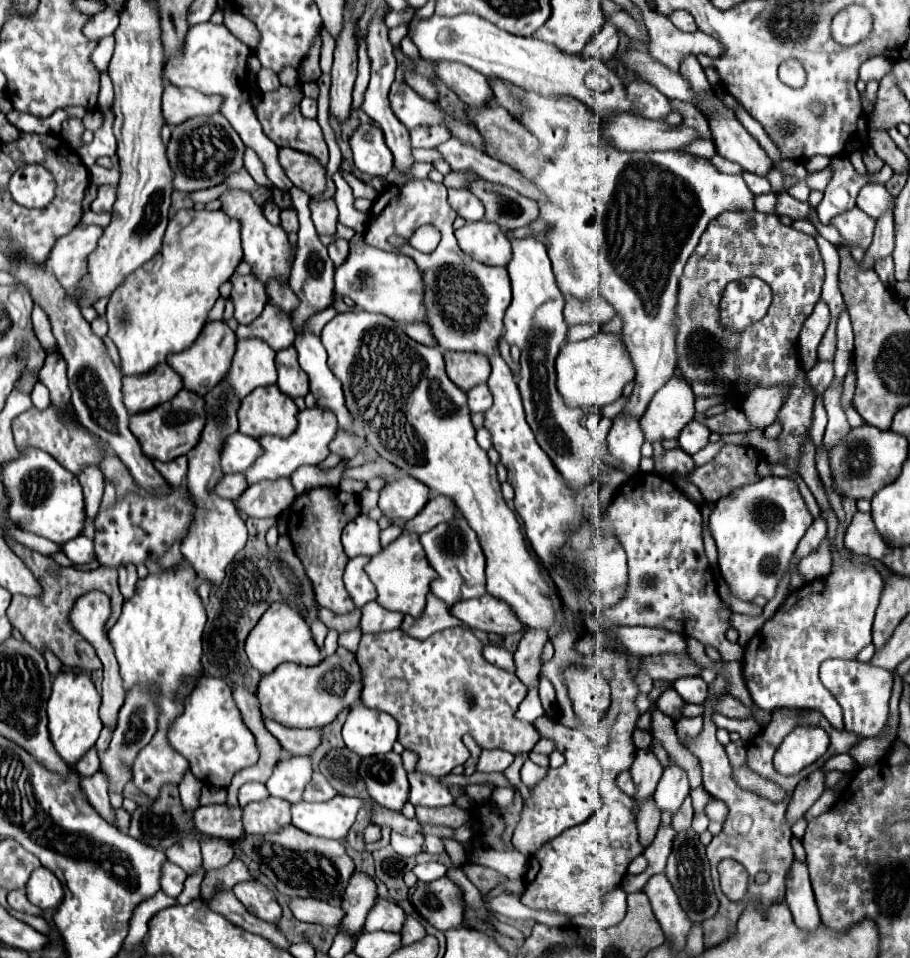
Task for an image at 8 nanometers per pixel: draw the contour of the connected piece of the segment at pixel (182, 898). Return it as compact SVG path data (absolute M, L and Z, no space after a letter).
M202 866L200 870L196 870L196 874L190 874L186 878L186 886L184 886L182 894L178 896L178 904L188 904L188 902L192 902L200 894L200 882L202 882L204 874L206 874L206 870Z

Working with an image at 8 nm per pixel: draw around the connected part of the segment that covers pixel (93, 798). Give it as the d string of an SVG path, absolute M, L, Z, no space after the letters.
M100 770L94 776L88 778L80 778L80 786L84 790L84 796L88 798L90 806L110 824L114 824L114 814L112 814L112 806L108 802L108 778L104 778L104 774L100 774Z

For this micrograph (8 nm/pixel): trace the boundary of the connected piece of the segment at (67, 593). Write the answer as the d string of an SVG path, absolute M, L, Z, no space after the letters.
M6 538L6 542L8 542L10 550L26 562L26 566L32 570L32 574L44 588L44 594L38 598L12 596L12 604L8 608L8 618L10 618L12 626L18 628L22 632L22 636L40 652L44 652L44 648L50 648L62 660L62 664L66 668L76 668L76 670L84 670L84 672L102 668L102 662L96 656L96 650L92 648L92 644L86 642L80 634L76 634L76 630L72 630L72 624L68 622L68 612L72 610L76 598L80 598L82 594L88 594L90 590L112 590L112 610L114 610L112 624L114 624L120 616L122 602L124 602L124 598L118 590L116 570L112 570L110 566L100 566L90 572L82 572L76 568L62 568L62 566L58 566L58 562L52 562L50 556L44 556L28 546L22 546L14 538Z

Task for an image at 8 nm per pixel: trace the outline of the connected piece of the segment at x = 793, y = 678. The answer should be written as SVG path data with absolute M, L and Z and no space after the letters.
M844 566L840 570L830 572L826 578L820 578L812 584L804 584L792 590L784 604L776 610L776 614L750 638L744 648L742 658L742 674L746 680L746 688L754 700L754 704L762 710L778 710L778 708L800 708L800 710L818 710L824 718L838 730L844 730L844 722L840 716L840 704L826 690L826 686L818 678L818 668L828 658L846 658L852 660L858 652L872 642L872 626L874 612L882 592L882 578L874 568L864 566Z

